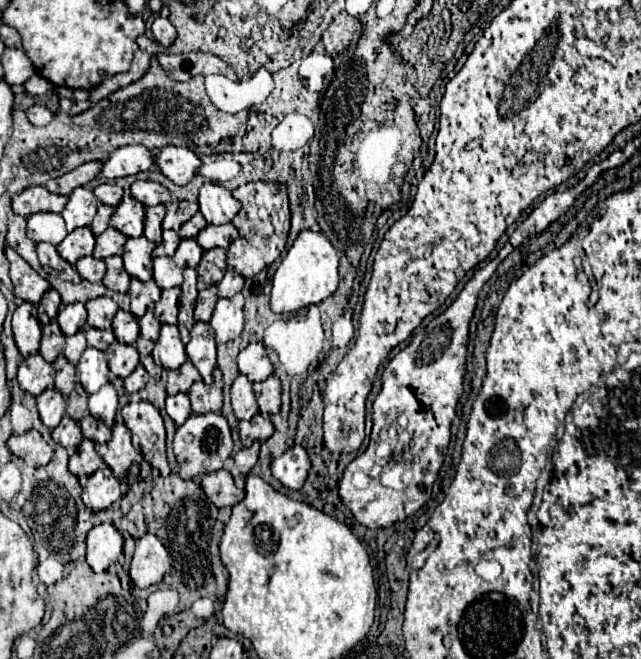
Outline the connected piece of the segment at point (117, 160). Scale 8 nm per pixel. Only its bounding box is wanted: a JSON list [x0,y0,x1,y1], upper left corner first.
[101,145,153,179]

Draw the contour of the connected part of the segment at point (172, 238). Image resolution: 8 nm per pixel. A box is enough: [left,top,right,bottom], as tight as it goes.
[153,230,181,258]

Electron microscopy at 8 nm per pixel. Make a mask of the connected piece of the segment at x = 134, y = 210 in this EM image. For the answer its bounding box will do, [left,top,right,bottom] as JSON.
[111,195,145,237]

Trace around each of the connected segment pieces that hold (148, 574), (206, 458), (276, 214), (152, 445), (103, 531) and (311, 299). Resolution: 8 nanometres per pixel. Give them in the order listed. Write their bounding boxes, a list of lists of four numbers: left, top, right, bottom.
[[131,533,169,589],[173,413,233,479],[227,183,289,277],[121,401,169,475],[87,523,123,573],[271,231,339,313]]

